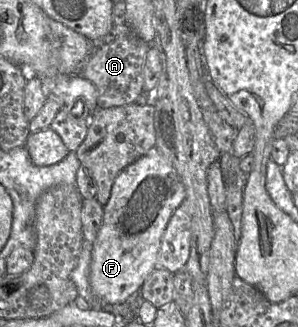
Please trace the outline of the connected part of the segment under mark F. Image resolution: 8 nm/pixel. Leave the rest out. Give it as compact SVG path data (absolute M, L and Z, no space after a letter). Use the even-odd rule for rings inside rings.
M156 148L118 174L91 251L89 284L100 303L121 305L139 294L145 279L158 267L162 236L185 196L175 168Z

